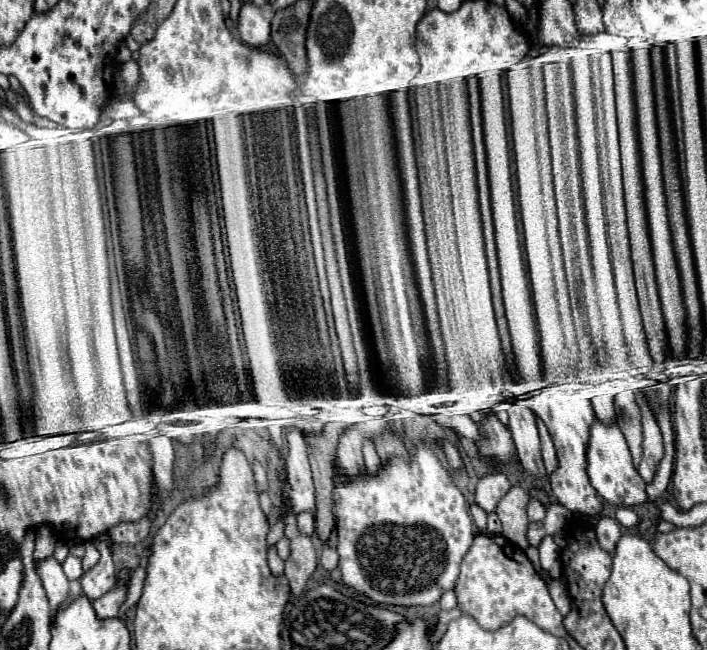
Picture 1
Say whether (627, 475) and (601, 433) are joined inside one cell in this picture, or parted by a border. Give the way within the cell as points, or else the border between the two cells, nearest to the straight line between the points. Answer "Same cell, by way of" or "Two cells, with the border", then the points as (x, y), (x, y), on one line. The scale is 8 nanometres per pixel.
Same cell, by way of (628, 468)

